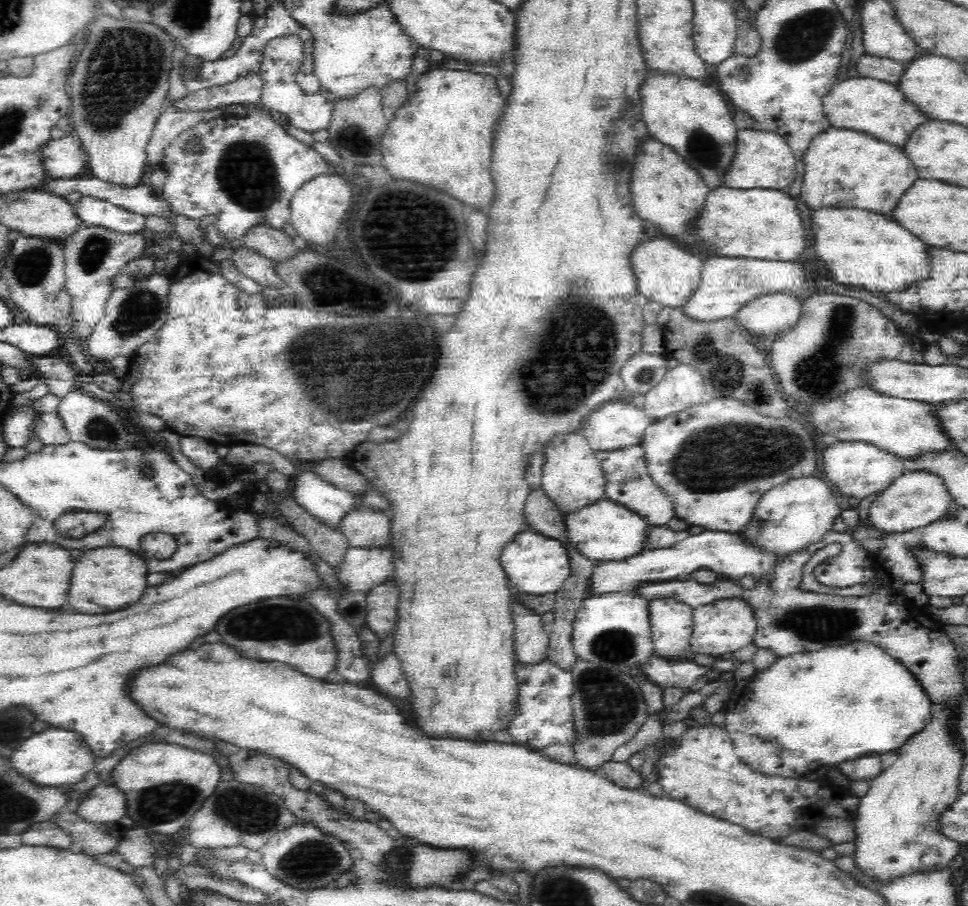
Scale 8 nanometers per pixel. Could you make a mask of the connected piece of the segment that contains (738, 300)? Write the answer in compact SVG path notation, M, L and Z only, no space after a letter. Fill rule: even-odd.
M708 256L703 261L698 286L676 310L682 311L684 317L696 322L714 322L734 317L741 306L758 295L784 291L794 296L813 294L814 287L806 280L804 263L797 261L756 260L754 258L728 258Z

